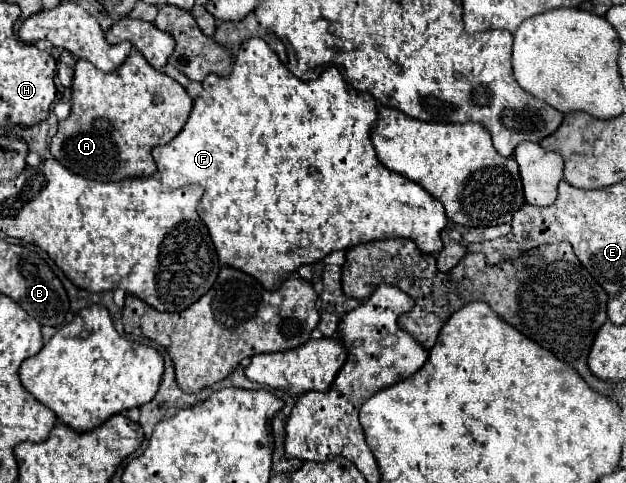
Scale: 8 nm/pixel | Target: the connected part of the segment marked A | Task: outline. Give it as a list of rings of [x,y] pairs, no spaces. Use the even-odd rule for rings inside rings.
[[[133,49],[127,61],[113,73],[103,73],[95,65],[89,65],[89,61],[77,61],[71,93],[71,113],[65,121],[59,121],[57,133],[49,143],[49,151],[69,171],[95,181],[151,177],[157,171],[151,149],[169,143],[183,129],[193,107],[193,99],[187,91],[163,71],[153,69],[137,49]]]

